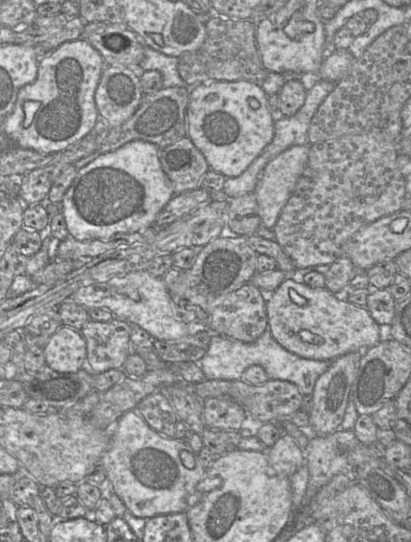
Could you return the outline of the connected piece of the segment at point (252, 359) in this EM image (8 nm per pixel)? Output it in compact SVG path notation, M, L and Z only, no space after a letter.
M267 328L262 335L252 343L244 343L236 339L212 333L206 353L195 363L202 369L207 380L238 381L241 380L243 372L248 367L259 365L265 370L270 380L288 381L295 384L299 389L298 384L301 379L304 378L310 384L311 376L318 378L329 369L331 362L332 361L299 357L279 345Z

